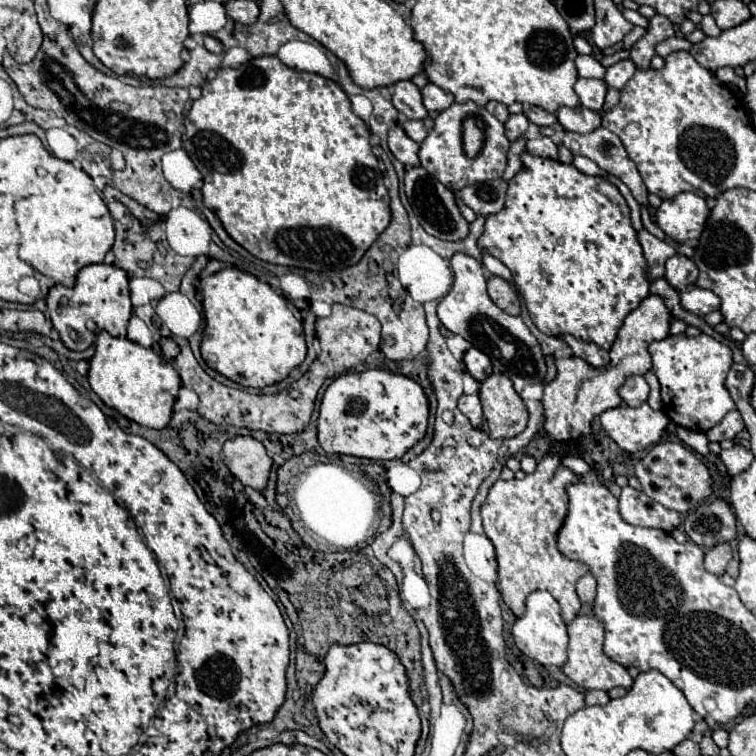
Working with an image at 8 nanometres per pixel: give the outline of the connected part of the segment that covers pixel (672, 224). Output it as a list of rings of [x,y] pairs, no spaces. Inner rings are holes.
[[[681,192],[671,200],[663,200],[657,208],[657,226],[675,242],[699,238],[709,216],[709,206],[695,192]]]

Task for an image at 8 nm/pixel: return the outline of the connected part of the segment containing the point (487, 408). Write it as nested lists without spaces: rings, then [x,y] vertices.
[[[491,374],[479,390],[483,406],[481,430],[489,438],[513,438],[527,426],[527,408],[503,374]]]

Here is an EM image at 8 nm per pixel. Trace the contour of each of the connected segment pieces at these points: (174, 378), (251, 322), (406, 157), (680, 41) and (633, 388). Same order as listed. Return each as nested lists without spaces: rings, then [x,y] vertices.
[[[99,332],[95,342],[95,356],[89,360],[89,384],[93,392],[125,418],[147,426],[165,428],[173,414],[173,404],[181,388],[177,370],[161,358],[153,348],[141,348],[127,338],[113,338],[107,332]]]
[[[227,266],[217,274],[201,278],[201,294],[207,322],[201,356],[209,368],[241,386],[265,388],[287,378],[289,372],[305,360],[303,326],[287,308],[287,300],[269,284]]]
[[[399,124],[389,130],[387,146],[389,146],[391,154],[393,154],[405,168],[415,168],[415,166],[419,166],[419,160],[417,160],[417,142],[409,140],[409,136],[405,136],[405,132],[403,132],[403,128],[401,128]]]
[[[667,38],[667,40],[663,40],[657,48],[655,48],[655,52],[661,56],[661,58],[665,58],[665,56],[669,56],[671,52],[677,52],[677,50],[689,50],[691,48],[691,42],[687,42],[685,38]]]
[[[631,376],[625,380],[625,384],[619,388],[619,396],[629,404],[629,406],[641,406],[647,402],[649,396],[649,384],[645,382],[643,376]]]

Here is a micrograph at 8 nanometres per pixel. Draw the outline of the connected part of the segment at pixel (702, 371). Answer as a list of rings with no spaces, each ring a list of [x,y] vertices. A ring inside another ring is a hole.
[[[671,336],[671,344],[667,344],[667,348],[655,348],[655,376],[661,384],[663,412],[677,426],[697,432],[711,430],[729,410],[735,408],[729,392],[725,392],[729,364],[733,364],[731,350],[711,336]]]

